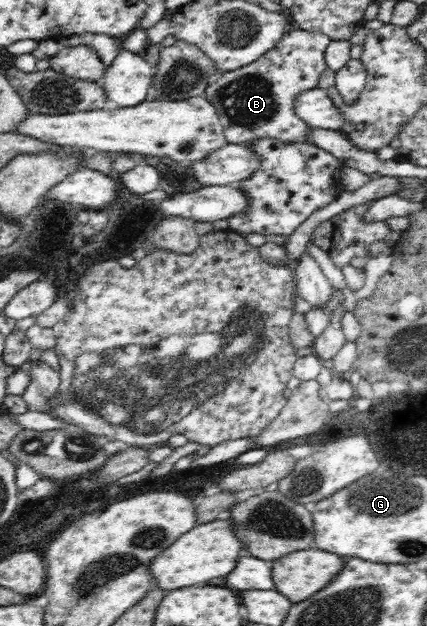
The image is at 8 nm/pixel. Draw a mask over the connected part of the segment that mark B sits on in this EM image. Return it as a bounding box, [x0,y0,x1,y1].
[202,26,331,145]

